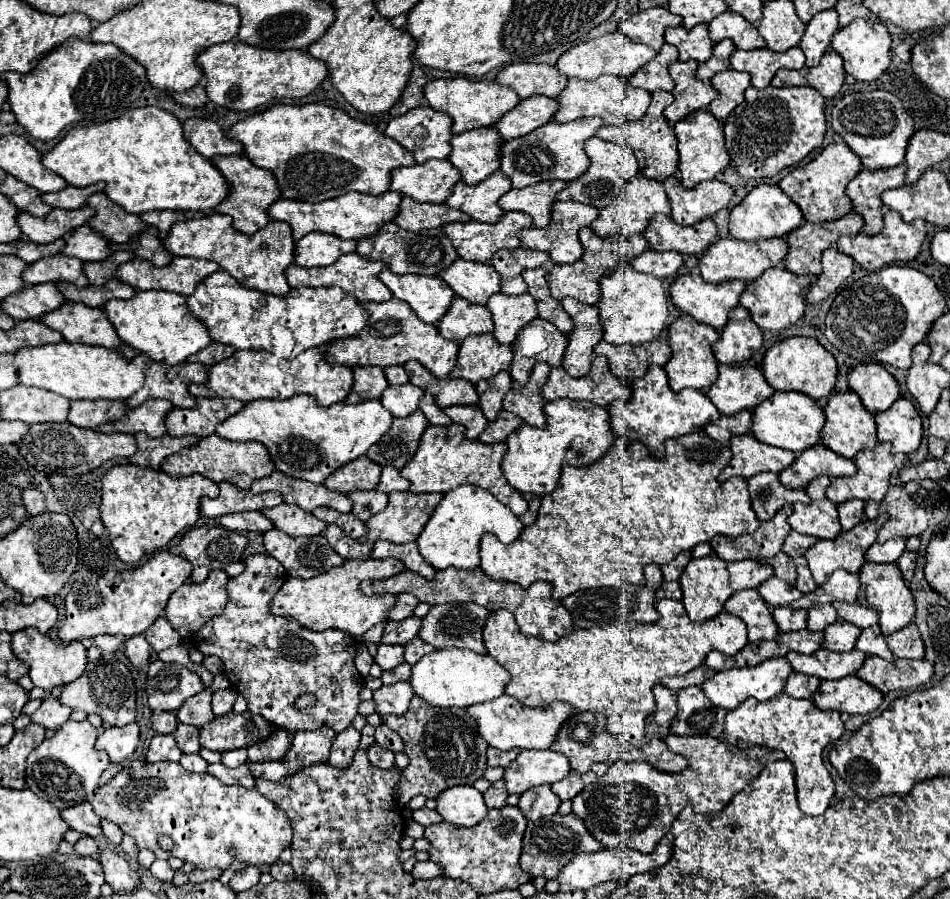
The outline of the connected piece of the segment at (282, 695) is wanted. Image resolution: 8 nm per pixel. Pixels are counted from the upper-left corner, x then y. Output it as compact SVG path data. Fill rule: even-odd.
M250 555L244 559L244 573L238 577L230 577L228 581L228 603L226 611L222 615L216 615L198 631L192 639L196 649L204 655L216 655L222 659L224 675L232 683L232 687L246 697L248 709L252 713L262 715L276 727L284 729L286 733L294 731L306 731L306 729L318 729L322 725L332 727L336 733L344 731L352 719L358 715L358 703L360 703L360 685L364 683L364 677L358 673L354 665L356 655L356 641L338 629L326 629L322 633L314 633L306 627L300 627L296 621L274 617L270 613L270 601L274 593L282 587L286 577L284 567L270 555ZM298 693L314 693L316 703L306 709L296 709L294 703L298 699Z

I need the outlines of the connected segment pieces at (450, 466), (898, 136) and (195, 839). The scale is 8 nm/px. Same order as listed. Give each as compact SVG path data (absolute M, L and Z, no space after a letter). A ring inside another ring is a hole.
M428 425L422 439L420 439L420 447L414 453L414 457L406 463L406 467L400 471L400 475L410 481L410 489L412 493L448 493L450 489L458 487L458 485L476 485L482 487L486 491L490 491L496 499L500 499L506 507L510 507L514 511L514 515L522 515L528 509L526 499L508 485L508 481L502 475L500 463L504 459L506 453L506 445L504 443L494 443L494 445L486 445L482 441L470 441L464 437L464 427L462 425L448 425L448 427L434 427Z
M862 91L844 95L832 109L832 127L846 141L846 145L860 157L864 169L890 169L904 163L906 145L914 133L914 121L904 111L900 99L888 91Z
M146 763L136 771L124 769L94 793L92 805L98 817L116 823L118 827L122 827L124 833L132 835L138 849L150 849L152 853L156 853L158 859L180 857L184 861L194 863L198 869L228 869L228 865L232 863L230 849L236 851L236 859L246 861L250 865L272 865L278 861L282 849L288 847L292 841L292 827L288 815L272 801L268 801L258 789L246 789L242 785L224 785L208 773L184 771L180 763ZM160 835L168 835L174 841L174 847L170 851L160 849Z

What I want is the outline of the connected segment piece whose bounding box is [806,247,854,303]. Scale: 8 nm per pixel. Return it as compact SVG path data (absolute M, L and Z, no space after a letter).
M830 247L822 253L822 269L824 271L818 275L818 281L808 289L806 303L820 303L832 295L852 275L854 261L838 249Z

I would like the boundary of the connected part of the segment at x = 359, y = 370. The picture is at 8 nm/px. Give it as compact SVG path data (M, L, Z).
M354 367L354 385L346 397L346 403L358 403L366 399L380 399L388 387L384 371L380 367Z

